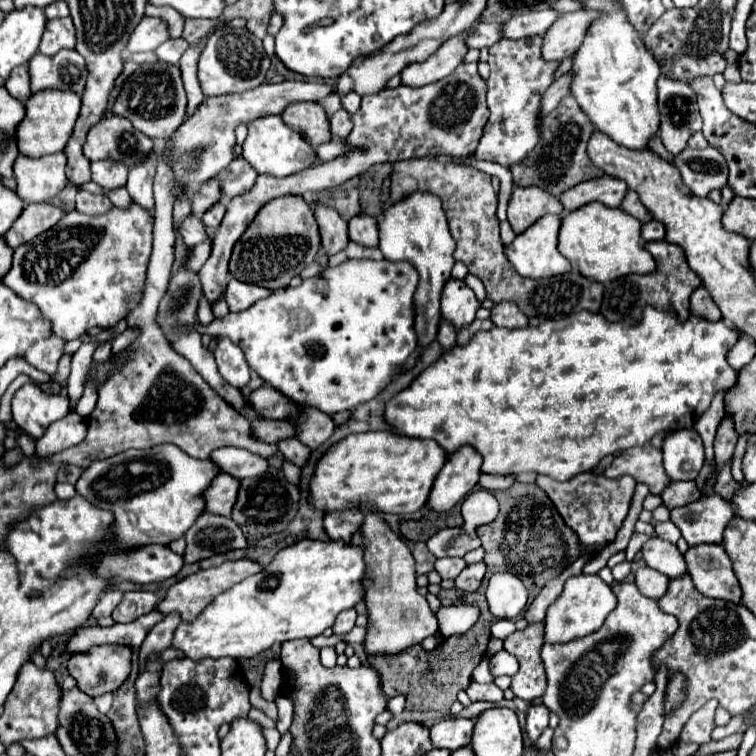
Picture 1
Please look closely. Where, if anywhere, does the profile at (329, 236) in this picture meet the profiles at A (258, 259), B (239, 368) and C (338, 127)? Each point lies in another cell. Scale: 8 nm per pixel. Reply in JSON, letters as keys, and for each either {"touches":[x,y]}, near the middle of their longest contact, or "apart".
{"A":{"touches":[316,222]},"B":"apart","C":"apart"}

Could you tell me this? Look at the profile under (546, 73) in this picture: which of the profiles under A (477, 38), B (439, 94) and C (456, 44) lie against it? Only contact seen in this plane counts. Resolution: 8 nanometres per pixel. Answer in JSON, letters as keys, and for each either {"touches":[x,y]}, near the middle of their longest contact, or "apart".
{"A":{"touches":[495,42]},"B":{"touches":[482,132]},"C":"apart"}

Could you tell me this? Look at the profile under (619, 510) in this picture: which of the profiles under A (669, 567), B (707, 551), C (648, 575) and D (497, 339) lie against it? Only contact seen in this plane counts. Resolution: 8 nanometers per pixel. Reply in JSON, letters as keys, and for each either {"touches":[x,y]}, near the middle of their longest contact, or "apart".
{"A":"apart","B":"apart","C":"apart","D":{"touches":[564,480]}}

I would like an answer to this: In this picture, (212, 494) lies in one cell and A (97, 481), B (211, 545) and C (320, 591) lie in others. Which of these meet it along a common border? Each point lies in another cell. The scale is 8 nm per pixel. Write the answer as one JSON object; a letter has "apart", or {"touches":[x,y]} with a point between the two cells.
{"A":{"touches":[205,490]},"B":{"touches":[217,513]},"C":"apart"}

